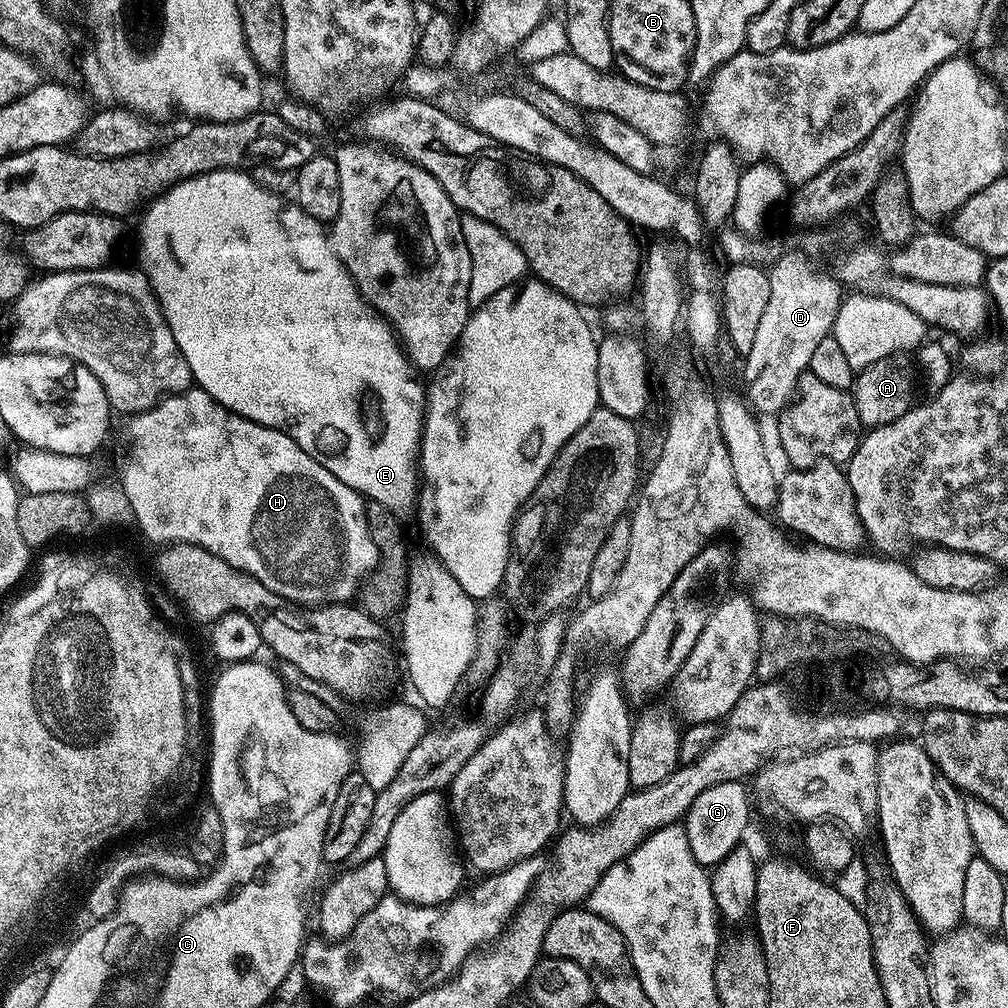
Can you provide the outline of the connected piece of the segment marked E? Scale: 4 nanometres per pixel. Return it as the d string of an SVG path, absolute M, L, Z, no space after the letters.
M216 169L201 176L190 177L169 188L163 196L157 197L147 205L140 224L140 248L144 251L142 271L148 277L154 290L162 314L190 366L195 387L202 389L228 411L242 418L250 418L267 428L285 432L314 462L326 466L338 482L346 482L354 491L373 504L384 504L388 511L397 514L413 511L418 500L418 457L420 437L424 434L423 403L416 404L416 380L412 377L413 365L391 324L375 311L358 290L354 278L346 266L336 257L330 236L324 233L325 225L310 214L302 211L299 204L276 196L270 190L262 190L258 182L244 170Z

